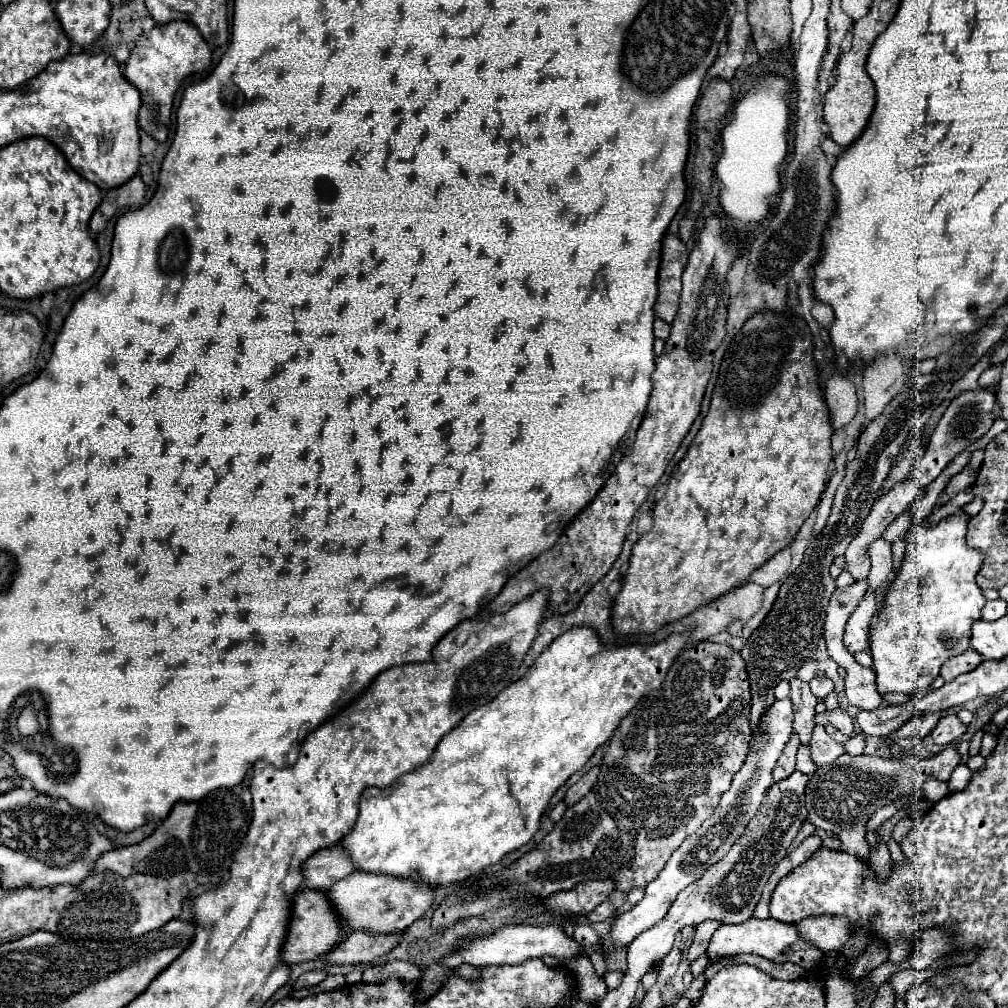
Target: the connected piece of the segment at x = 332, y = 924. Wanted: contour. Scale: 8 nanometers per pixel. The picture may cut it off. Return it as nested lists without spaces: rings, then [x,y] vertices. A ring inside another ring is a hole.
[[[300,889],[294,895],[294,907],[292,907],[292,921],[290,931],[286,935],[282,959],[284,963],[302,963],[320,959],[326,953],[330,953],[332,947],[336,947],[340,941],[344,941],[344,933],[340,933],[340,925],[336,925],[336,913],[332,913],[332,905],[328,905],[328,899],[324,897],[326,891],[316,889]]]

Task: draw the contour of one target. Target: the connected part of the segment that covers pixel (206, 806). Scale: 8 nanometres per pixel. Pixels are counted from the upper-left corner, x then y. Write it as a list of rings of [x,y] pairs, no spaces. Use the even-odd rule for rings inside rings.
[[[250,775],[240,785],[232,789],[218,789],[198,803],[178,801],[172,807],[172,813],[142,843],[100,855],[96,861],[96,873],[114,871],[122,877],[130,877],[132,873],[170,877],[182,871],[202,875],[226,871],[234,859],[234,853],[242,845],[252,819],[252,797],[248,787]]]

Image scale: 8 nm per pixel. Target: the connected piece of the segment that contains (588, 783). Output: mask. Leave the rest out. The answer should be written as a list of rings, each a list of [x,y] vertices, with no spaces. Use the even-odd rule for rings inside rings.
[[[594,765],[586,775],[582,775],[580,777],[580,781],[578,783],[574,783],[568,791],[566,791],[566,797],[564,797],[564,803],[568,805],[568,807],[572,807],[574,803],[578,803],[590,789],[592,789],[592,785],[596,783],[596,777],[598,777],[598,773],[600,773],[600,765]]]

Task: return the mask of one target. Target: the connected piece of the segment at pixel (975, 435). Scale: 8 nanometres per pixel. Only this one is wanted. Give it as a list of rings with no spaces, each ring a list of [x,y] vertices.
[[[980,389],[980,391],[964,391],[960,397],[956,397],[948,409],[944,411],[934,435],[930,437],[930,445],[928,445],[928,451],[926,455],[912,467],[910,475],[906,477],[906,481],[916,481],[918,487],[926,487],[928,483],[932,483],[942,471],[944,467],[962,451],[966,449],[970,443],[978,441],[982,435],[988,433],[988,429],[992,427],[994,423],[994,417],[992,417],[992,409],[994,409],[994,403],[996,403],[996,395],[988,389]]]

